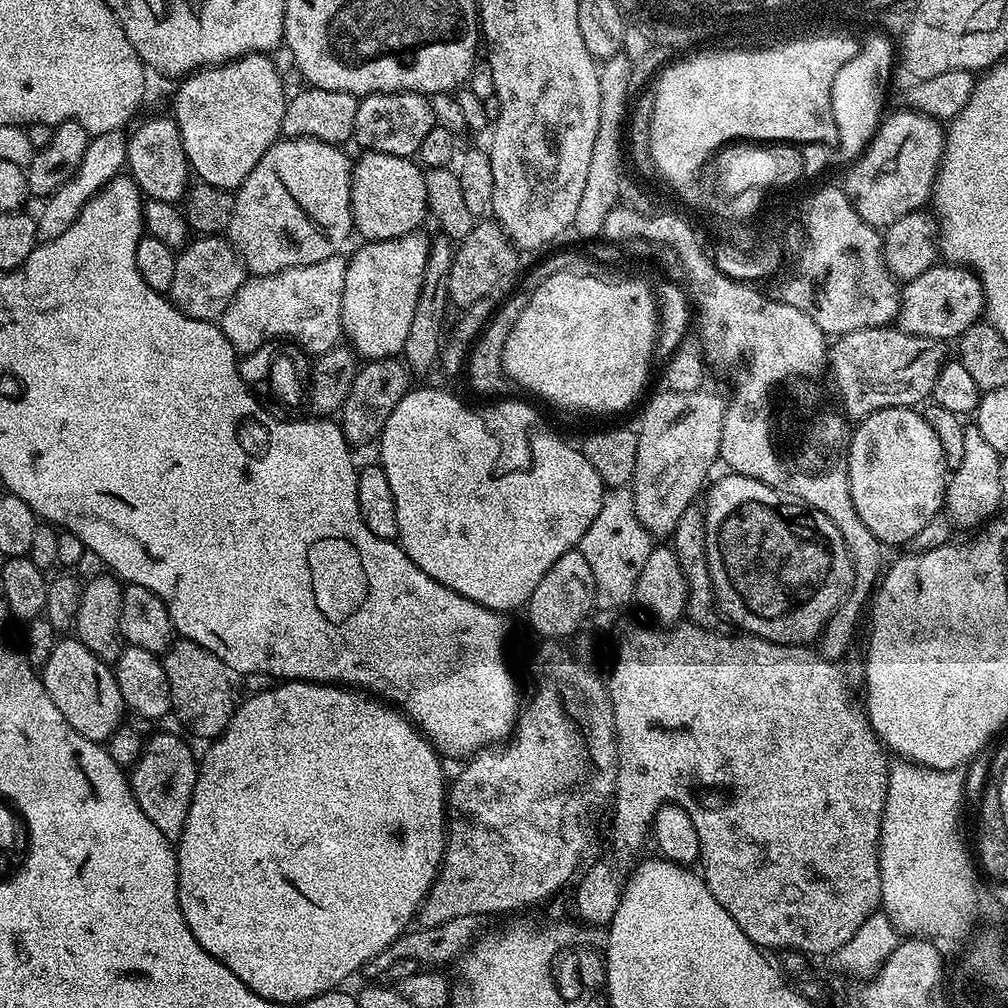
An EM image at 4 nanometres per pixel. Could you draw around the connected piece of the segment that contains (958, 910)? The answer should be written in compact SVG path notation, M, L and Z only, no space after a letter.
M907 762L891 765L880 827L880 903L883 915L896 927L897 933L905 937L960 938L969 931L968 923L976 916L978 894L969 879L969 869L974 864L960 837L960 808L963 804L964 777L959 771L943 772Z

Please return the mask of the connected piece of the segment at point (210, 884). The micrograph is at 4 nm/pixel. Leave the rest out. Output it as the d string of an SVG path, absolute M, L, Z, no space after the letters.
M290 680L280 682L275 685L277 688L268 688L265 692L260 692L257 696L252 696L244 705L237 707L232 714L232 720L226 726L222 735L207 745L208 753L204 760L199 761L196 774L196 785L194 794L190 802L190 810L186 814L186 826L182 830L178 847L176 848L176 873L178 874L178 902L182 910L182 918L186 918L186 926L190 926L190 934L218 962L222 962L230 969L235 976L242 978L242 982L254 994L258 994L267 1000L277 1000L282 1006L288 1004L303 1005L305 1000L314 998L323 992L330 992L341 987L343 980L348 980L356 971L360 972L376 955L382 954L384 950L391 946L394 941L409 931L408 924L417 919L420 906L424 899L428 897L428 891L432 889L432 883L436 880L436 875L440 872L440 863L444 860L444 838L446 835L446 780L444 784L444 768L442 757L433 748L428 737L393 705L359 690L353 690L347 686L338 684L311 684L308 680Z

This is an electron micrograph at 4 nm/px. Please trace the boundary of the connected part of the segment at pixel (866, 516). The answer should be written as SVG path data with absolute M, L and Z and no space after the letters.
M883 408L877 412L871 412L865 420L859 421L851 429L848 441L848 477L850 478L850 498L854 498L854 510L858 510L858 518L862 518L862 522L866 522L870 534L874 534L874 538L878 538L880 543L885 546L907 545L914 538L914 534L918 534L918 530L922 530L922 526L926 526L926 522L930 522L930 518L941 515L942 509L945 507L946 469L942 446L938 442L938 437L935 436L934 430L930 430L930 426L926 426L923 415L916 408Z

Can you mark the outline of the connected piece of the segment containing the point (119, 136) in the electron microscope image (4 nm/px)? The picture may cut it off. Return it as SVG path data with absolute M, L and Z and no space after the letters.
M116 129L89 139L78 170L55 194L45 199L45 205L37 213L36 233L41 241L53 240L68 230L93 194L123 171L128 159L127 137L123 129Z

